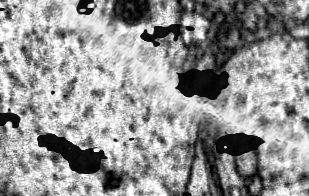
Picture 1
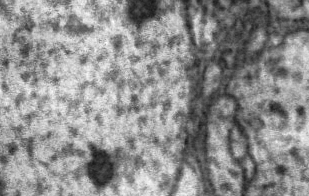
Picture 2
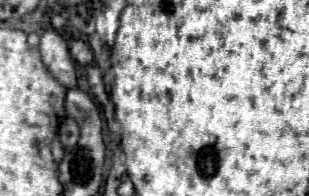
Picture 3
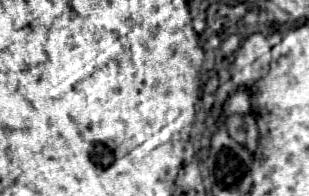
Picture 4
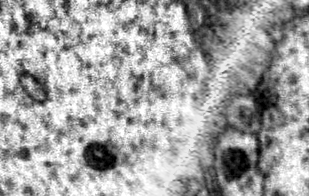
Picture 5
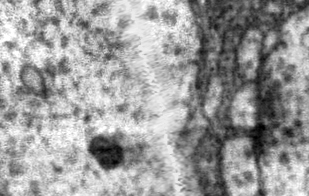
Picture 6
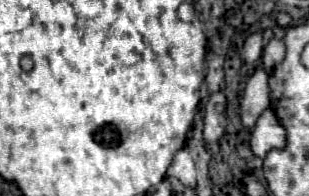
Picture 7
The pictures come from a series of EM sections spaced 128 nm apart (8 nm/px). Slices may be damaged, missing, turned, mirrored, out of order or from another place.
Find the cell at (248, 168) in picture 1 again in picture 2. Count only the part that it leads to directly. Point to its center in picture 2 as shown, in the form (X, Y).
(239, 143)

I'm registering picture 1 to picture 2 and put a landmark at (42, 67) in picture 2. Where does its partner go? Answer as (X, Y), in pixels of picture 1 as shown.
(51, 72)

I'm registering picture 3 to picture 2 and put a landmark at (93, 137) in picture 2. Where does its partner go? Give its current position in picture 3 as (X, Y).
(215, 137)

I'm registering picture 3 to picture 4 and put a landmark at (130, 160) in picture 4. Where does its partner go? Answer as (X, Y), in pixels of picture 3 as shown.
(178, 160)

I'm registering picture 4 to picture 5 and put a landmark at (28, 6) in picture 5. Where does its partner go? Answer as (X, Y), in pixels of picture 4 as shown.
(31, 0)

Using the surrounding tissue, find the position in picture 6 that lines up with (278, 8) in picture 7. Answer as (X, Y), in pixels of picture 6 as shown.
(275, 0)

